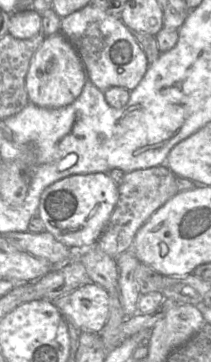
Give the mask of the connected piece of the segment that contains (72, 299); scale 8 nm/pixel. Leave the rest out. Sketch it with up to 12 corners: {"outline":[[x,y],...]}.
{"outline":[[90,282],[53,301],[80,331],[100,333],[109,294]]}

